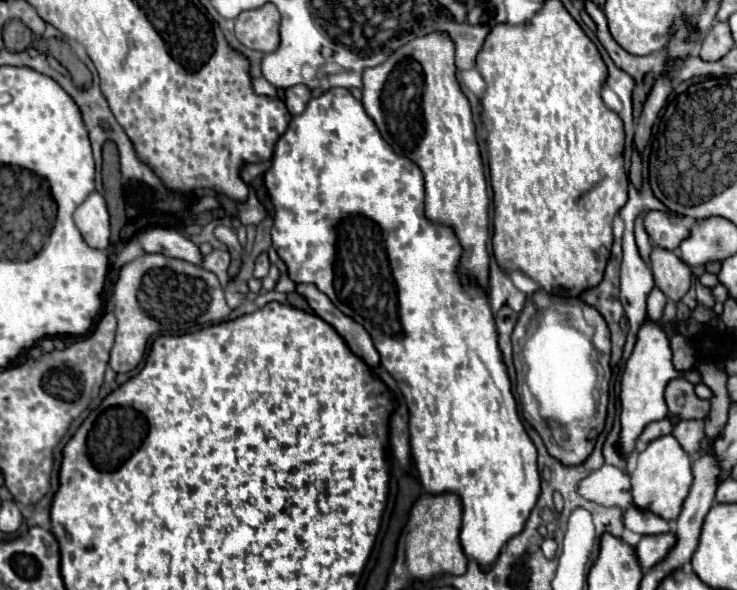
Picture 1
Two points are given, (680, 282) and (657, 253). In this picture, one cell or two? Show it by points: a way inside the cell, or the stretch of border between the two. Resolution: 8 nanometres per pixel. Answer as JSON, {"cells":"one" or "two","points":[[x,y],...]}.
{"cells":"one","points":[[674,281]]}

